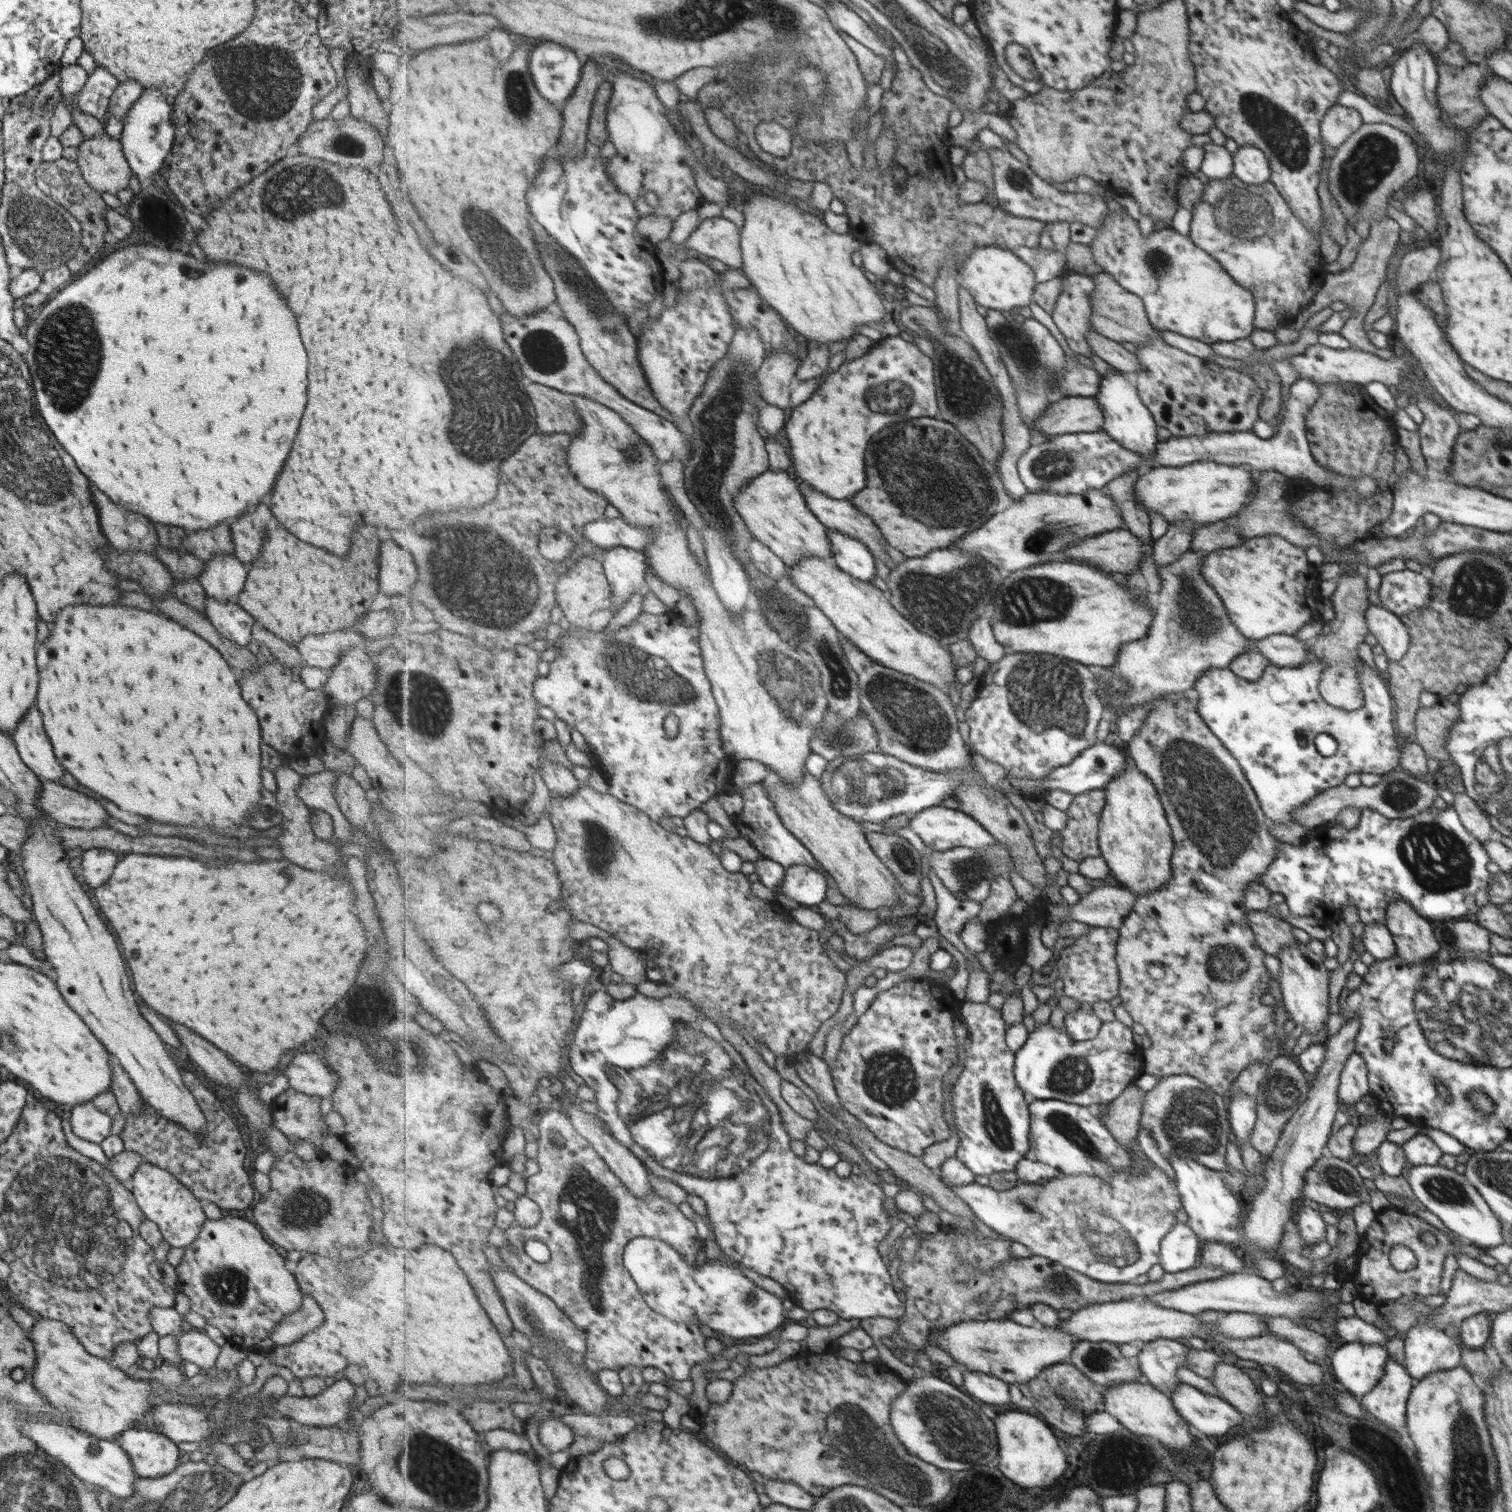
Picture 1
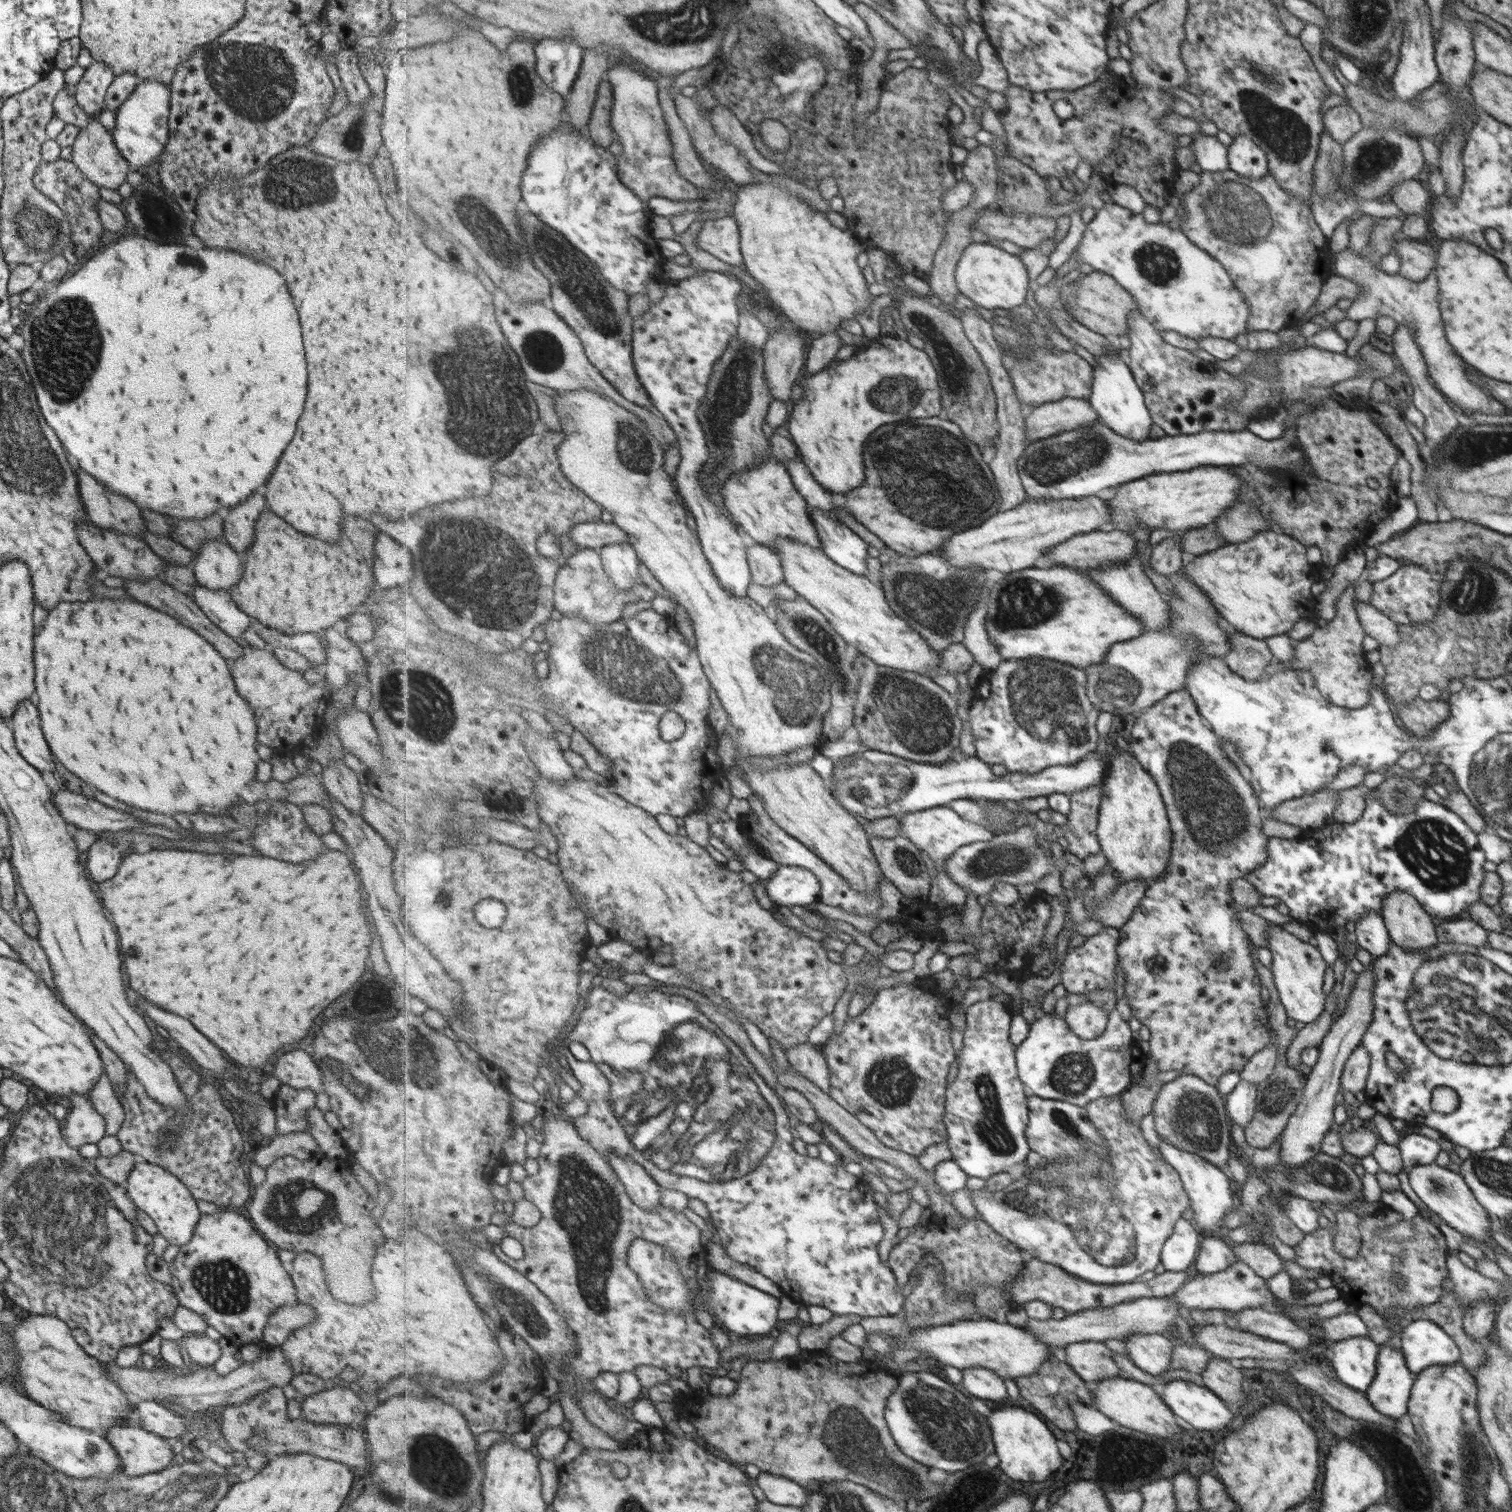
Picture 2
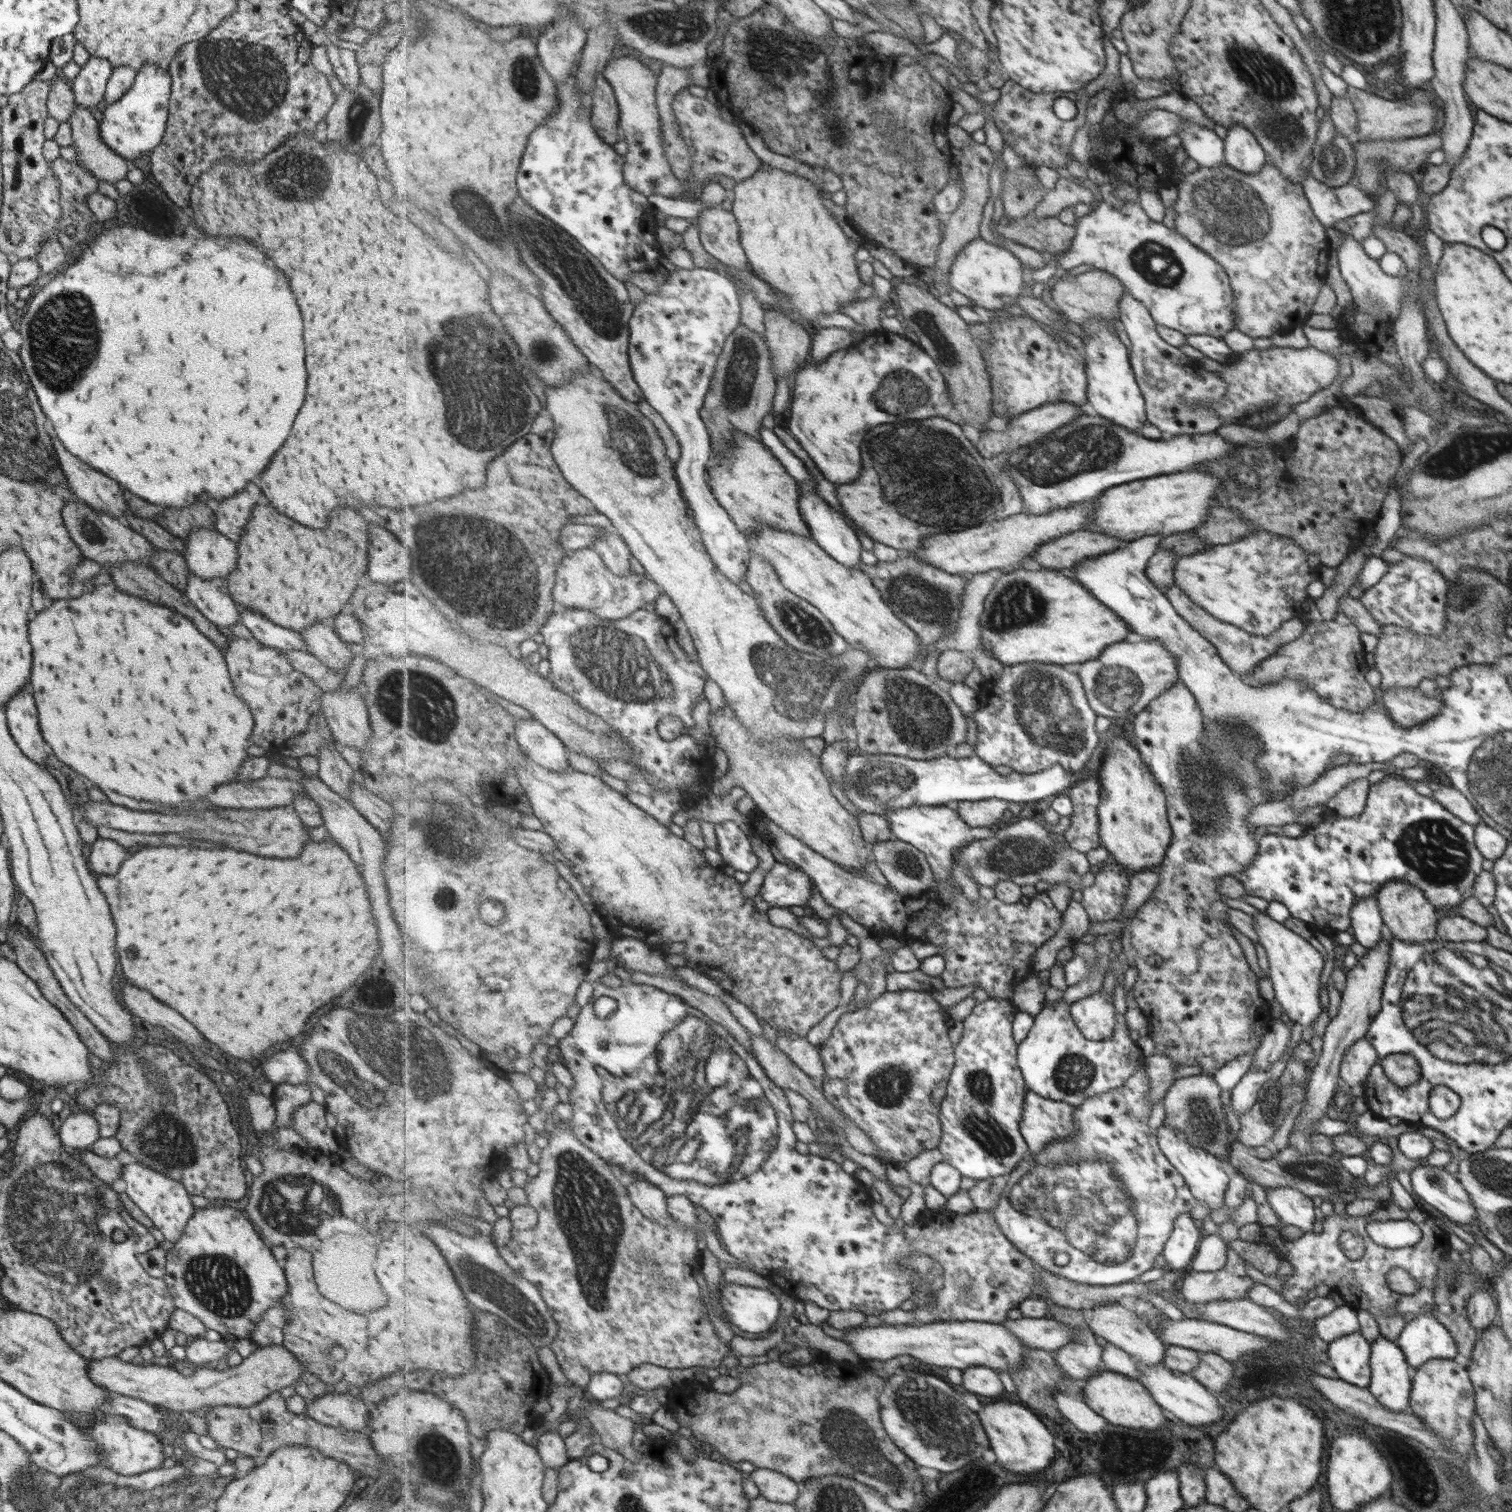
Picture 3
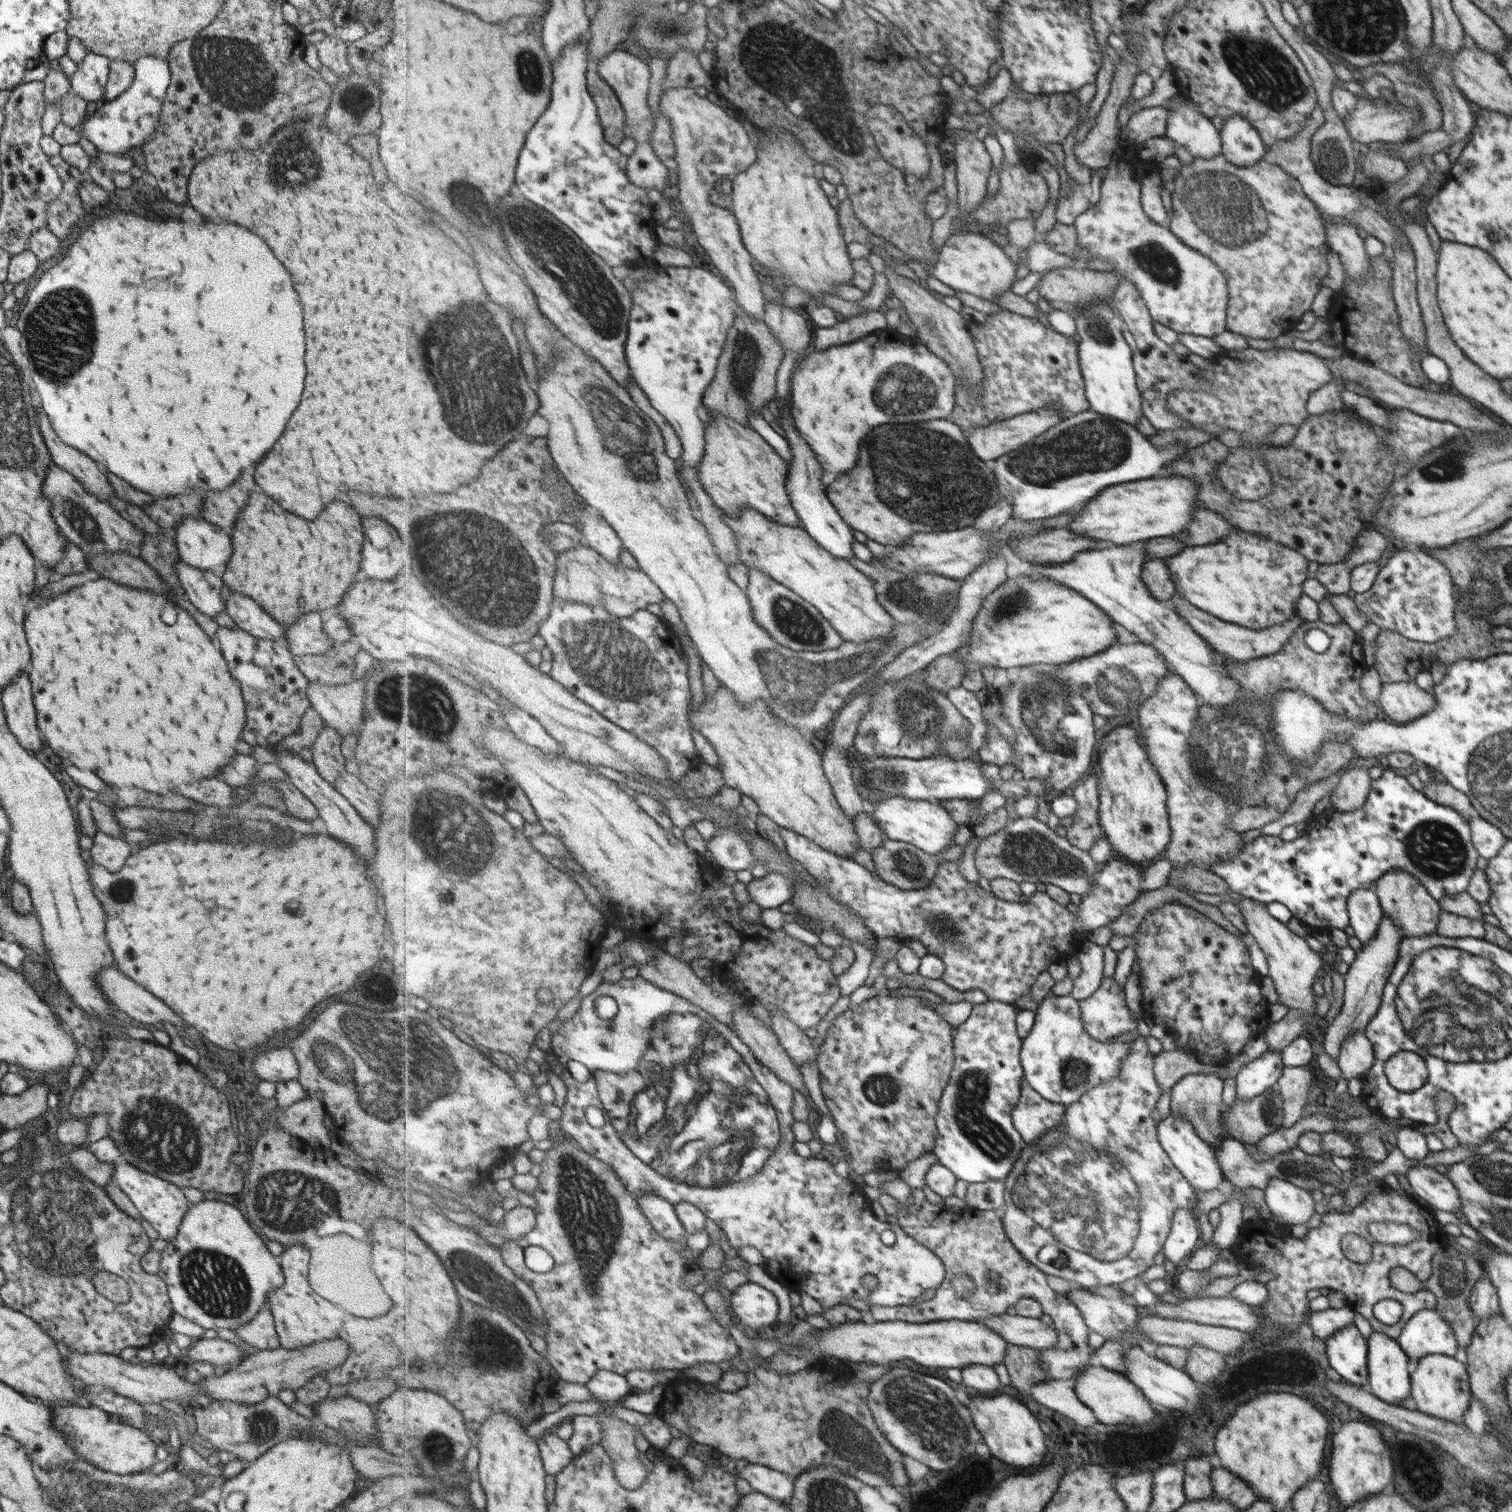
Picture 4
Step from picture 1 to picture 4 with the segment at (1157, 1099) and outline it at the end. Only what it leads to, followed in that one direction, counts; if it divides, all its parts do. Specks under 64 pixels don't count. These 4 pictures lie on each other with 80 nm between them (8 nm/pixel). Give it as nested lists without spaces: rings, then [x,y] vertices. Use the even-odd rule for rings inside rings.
[[[1213,1073],[1186,1074],[1170,1088],[1170,1112],[1172,1115],[1183,1117],[1187,1120],[1195,1132],[1197,1138],[1201,1138],[1215,1150],[1221,1141],[1230,1139],[1223,1134],[1221,1122],[1219,1122],[1219,1106],[1221,1106],[1221,1080]]]

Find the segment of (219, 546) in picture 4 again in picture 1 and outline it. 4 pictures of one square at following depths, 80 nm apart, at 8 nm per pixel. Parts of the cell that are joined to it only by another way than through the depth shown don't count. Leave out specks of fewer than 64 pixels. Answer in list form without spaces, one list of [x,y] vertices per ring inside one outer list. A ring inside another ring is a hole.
[[[215,553],[204,564],[197,582],[205,596],[236,604],[248,568],[237,557],[227,553]]]

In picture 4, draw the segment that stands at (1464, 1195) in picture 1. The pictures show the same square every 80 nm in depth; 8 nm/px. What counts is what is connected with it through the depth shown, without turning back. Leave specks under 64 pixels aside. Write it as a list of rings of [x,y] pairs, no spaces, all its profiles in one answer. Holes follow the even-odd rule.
[[[1416,1163],[1404,1172],[1404,1176],[1415,1196],[1425,1200],[1433,1209],[1451,1212],[1462,1219],[1457,1191],[1444,1174],[1435,1171],[1434,1167]]]

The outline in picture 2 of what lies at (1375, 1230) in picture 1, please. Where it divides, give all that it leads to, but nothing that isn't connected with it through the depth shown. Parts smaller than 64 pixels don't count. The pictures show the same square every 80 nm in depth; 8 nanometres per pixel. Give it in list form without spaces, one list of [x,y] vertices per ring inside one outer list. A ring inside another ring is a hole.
[[[1380,1207],[1373,1214],[1366,1216],[1358,1220],[1358,1227],[1360,1232],[1360,1247],[1358,1255],[1353,1258],[1343,1258],[1338,1252],[1335,1252],[1333,1248],[1334,1229],[1331,1227],[1315,1229],[1311,1234],[1306,1234],[1298,1241],[1292,1243],[1294,1250],[1294,1258],[1292,1259],[1295,1264],[1299,1264],[1301,1268],[1305,1270],[1317,1271],[1318,1276],[1326,1276],[1331,1281],[1332,1286],[1337,1288],[1340,1293],[1340,1298],[1350,1302],[1352,1305],[1358,1307],[1363,1304],[1367,1304],[1374,1309],[1374,1311],[1383,1319],[1385,1319],[1384,1326],[1387,1327],[1391,1333],[1399,1334],[1400,1326],[1395,1315],[1388,1313],[1389,1308],[1404,1308],[1405,1310],[1415,1309],[1418,1306],[1425,1306],[1433,1304],[1442,1293],[1443,1280],[1448,1275],[1446,1269],[1446,1257],[1447,1246],[1445,1245],[1444,1236],[1439,1232],[1439,1229],[1435,1228],[1435,1225],[1431,1226],[1431,1222],[1423,1220],[1421,1215],[1416,1215],[1412,1218],[1412,1224],[1415,1226],[1415,1238],[1409,1240],[1397,1242],[1395,1240],[1385,1240],[1378,1234],[1374,1235],[1375,1229],[1384,1229],[1385,1227],[1393,1226],[1396,1222],[1401,1221],[1401,1213],[1396,1211]],[[1392,1275],[1401,1275],[1404,1283],[1395,1285],[1390,1281]]]

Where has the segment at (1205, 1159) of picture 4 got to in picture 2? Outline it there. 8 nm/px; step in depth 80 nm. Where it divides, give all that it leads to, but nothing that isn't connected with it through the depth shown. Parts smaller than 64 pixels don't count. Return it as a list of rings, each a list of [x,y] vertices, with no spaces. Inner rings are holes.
[[[1161,1141],[1158,1145],[1160,1156],[1166,1163],[1169,1163],[1180,1175],[1182,1186],[1188,1194],[1189,1208],[1193,1211],[1193,1218],[1190,1222],[1197,1228],[1202,1236],[1217,1236],[1220,1238],[1218,1228],[1221,1228],[1221,1218],[1234,1208],[1231,1202],[1231,1190],[1229,1190],[1229,1180],[1225,1178],[1225,1174],[1221,1169],[1214,1167],[1207,1160],[1198,1157],[1190,1152],[1178,1149],[1175,1145],[1170,1145],[1167,1141]]]

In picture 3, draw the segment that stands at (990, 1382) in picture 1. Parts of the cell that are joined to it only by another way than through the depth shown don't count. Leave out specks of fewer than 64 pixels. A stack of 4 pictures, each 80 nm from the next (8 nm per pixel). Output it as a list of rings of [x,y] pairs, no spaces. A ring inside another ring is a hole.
[[[972,1366],[962,1371],[962,1385],[978,1398],[999,1396],[1005,1390],[997,1371],[986,1366]]]

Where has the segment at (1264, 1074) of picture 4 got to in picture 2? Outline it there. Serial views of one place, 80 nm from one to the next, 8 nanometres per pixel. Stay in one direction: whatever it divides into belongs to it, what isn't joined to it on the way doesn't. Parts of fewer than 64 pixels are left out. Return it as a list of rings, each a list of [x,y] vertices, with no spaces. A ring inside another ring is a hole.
[[[1240,1080],[1233,1090],[1226,1094],[1225,1102],[1229,1118],[1243,1130],[1252,1119],[1256,1108],[1256,1084]]]

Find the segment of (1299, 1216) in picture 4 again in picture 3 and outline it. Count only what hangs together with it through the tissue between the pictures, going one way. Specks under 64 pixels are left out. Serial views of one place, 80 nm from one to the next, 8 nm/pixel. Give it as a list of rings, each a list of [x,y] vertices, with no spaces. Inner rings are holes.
[[[1286,1186],[1266,1188],[1265,1193],[1280,1224],[1291,1224],[1303,1232],[1311,1231],[1315,1216],[1311,1198]]]

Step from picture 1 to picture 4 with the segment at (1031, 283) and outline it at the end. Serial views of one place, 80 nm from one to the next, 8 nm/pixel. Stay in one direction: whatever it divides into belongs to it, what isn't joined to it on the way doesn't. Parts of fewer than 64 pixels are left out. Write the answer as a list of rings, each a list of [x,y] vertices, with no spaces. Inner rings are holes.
[[[952,231],[938,254],[934,276],[955,291],[968,292],[991,302],[998,302],[998,298],[1011,291],[1018,281],[1016,259],[1011,258],[1004,247],[981,233]]]

